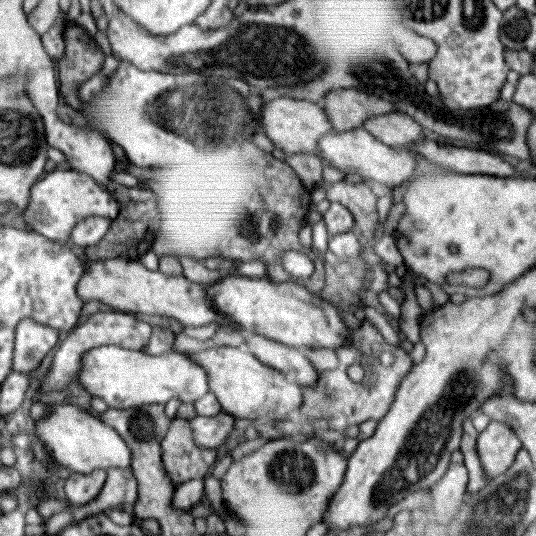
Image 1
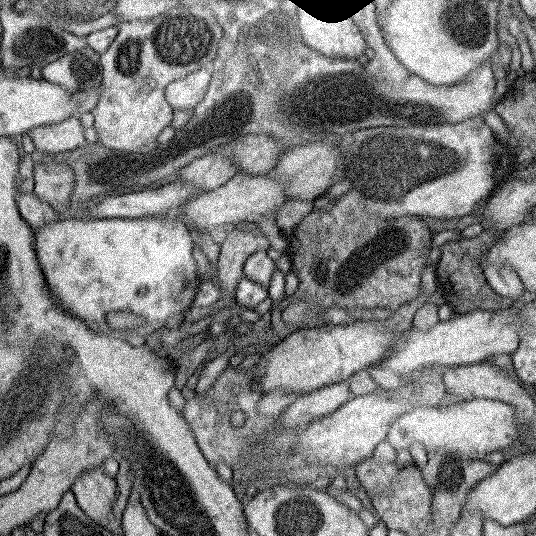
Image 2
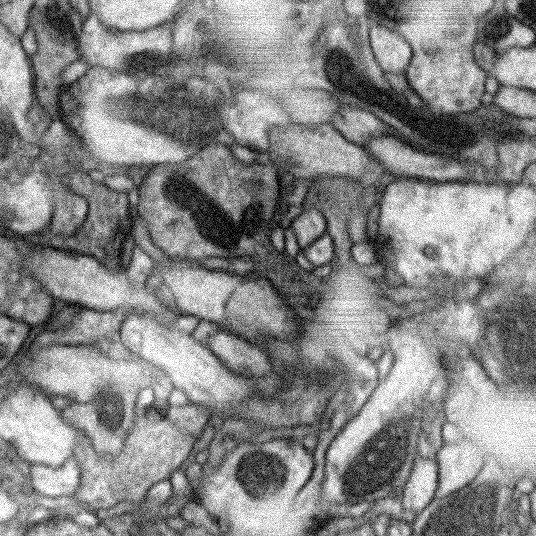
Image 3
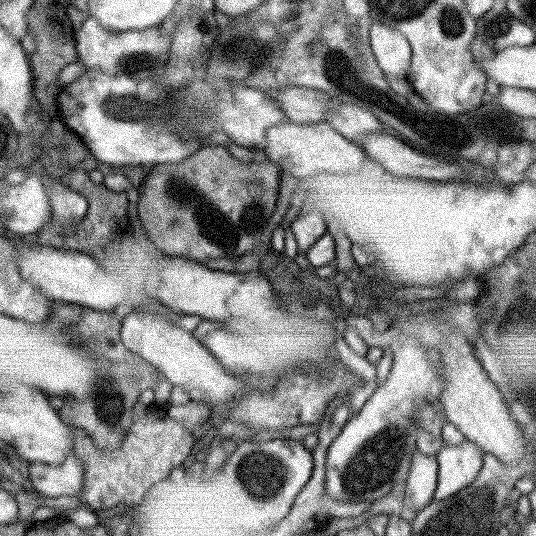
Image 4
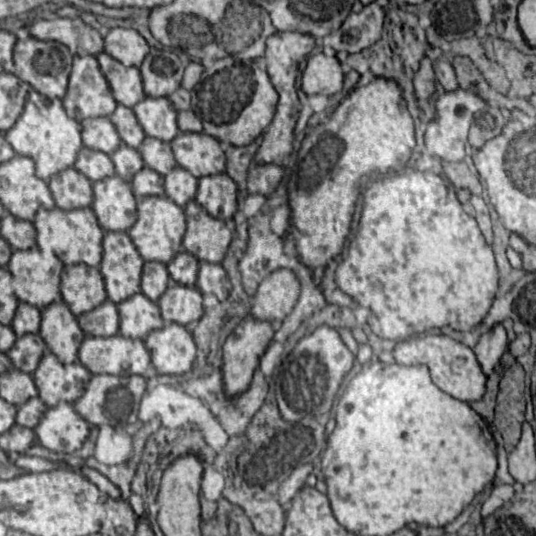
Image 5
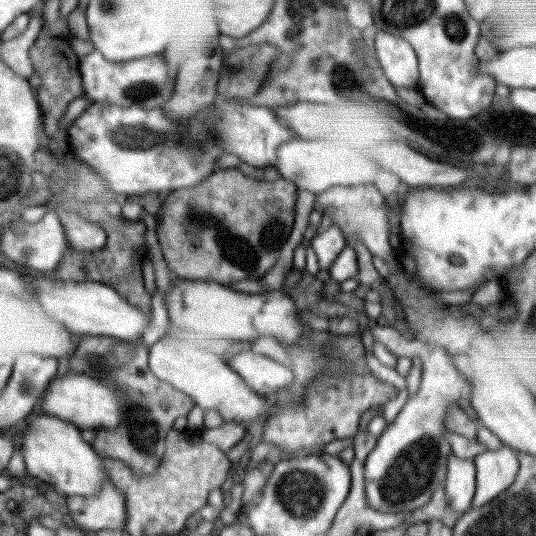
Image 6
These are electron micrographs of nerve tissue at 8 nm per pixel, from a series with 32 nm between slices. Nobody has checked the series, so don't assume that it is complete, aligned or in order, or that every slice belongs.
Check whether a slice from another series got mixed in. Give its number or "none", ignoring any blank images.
5

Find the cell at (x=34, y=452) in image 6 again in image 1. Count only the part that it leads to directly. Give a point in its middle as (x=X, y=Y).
(x=81, y=443)

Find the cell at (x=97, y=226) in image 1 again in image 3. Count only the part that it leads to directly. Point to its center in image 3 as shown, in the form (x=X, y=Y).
(x=69, y=213)

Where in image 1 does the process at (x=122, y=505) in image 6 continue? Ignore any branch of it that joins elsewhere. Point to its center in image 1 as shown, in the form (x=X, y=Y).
(x=81, y=489)

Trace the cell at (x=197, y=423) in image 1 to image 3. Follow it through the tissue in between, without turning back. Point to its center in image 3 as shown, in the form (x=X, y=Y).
(x=193, y=418)

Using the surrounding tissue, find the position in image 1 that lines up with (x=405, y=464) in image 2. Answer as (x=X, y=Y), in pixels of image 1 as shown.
(x=186, y=414)

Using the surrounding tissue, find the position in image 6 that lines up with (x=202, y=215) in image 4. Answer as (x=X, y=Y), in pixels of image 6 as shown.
(x=221, y=238)

